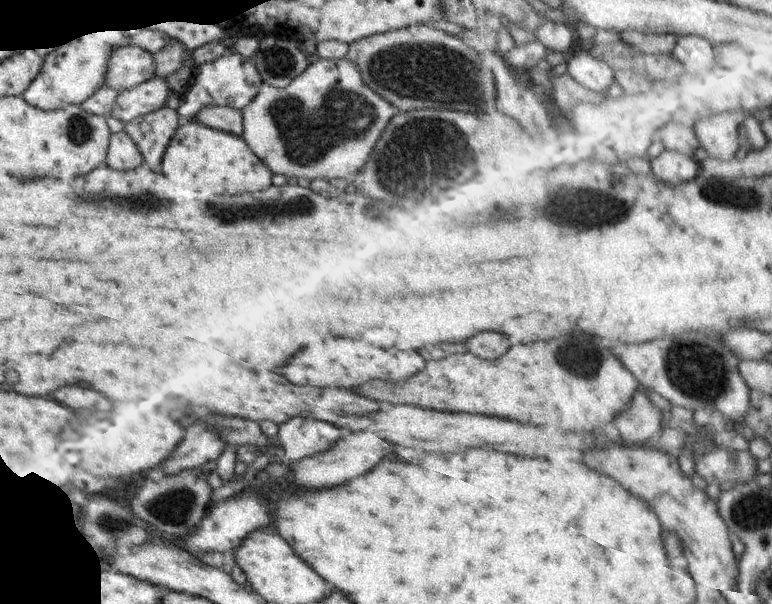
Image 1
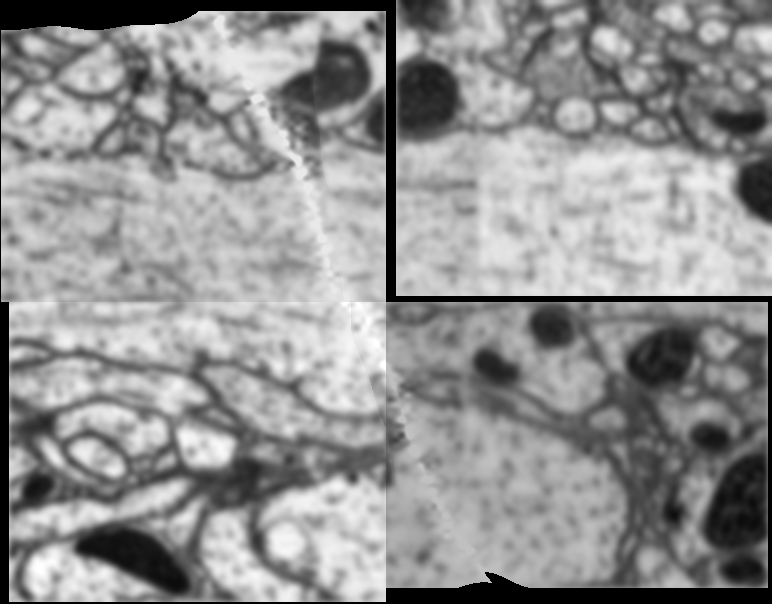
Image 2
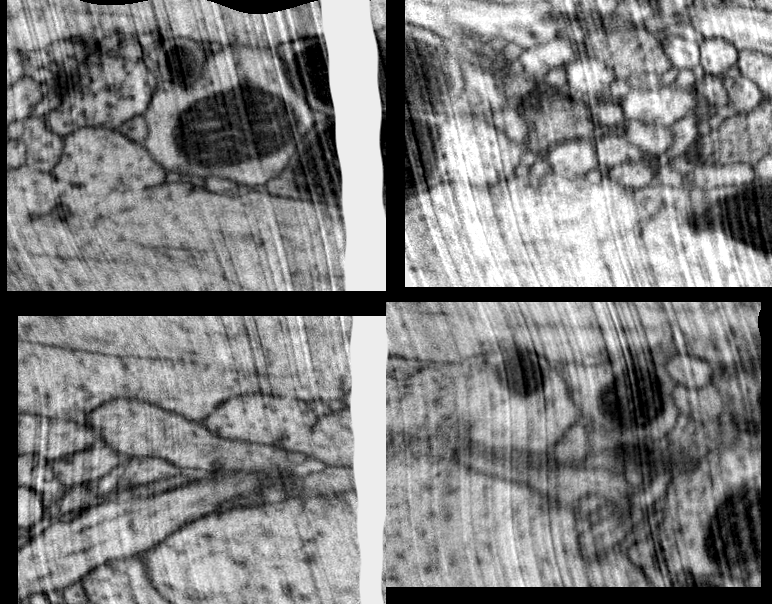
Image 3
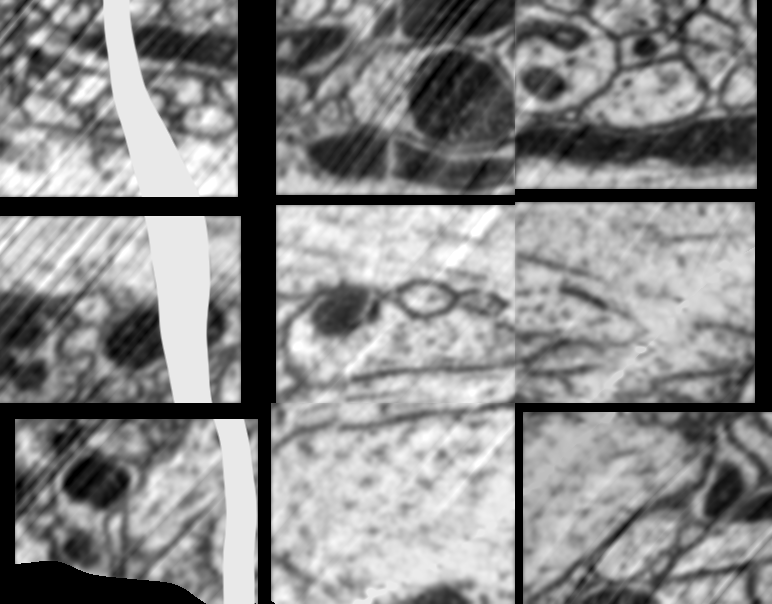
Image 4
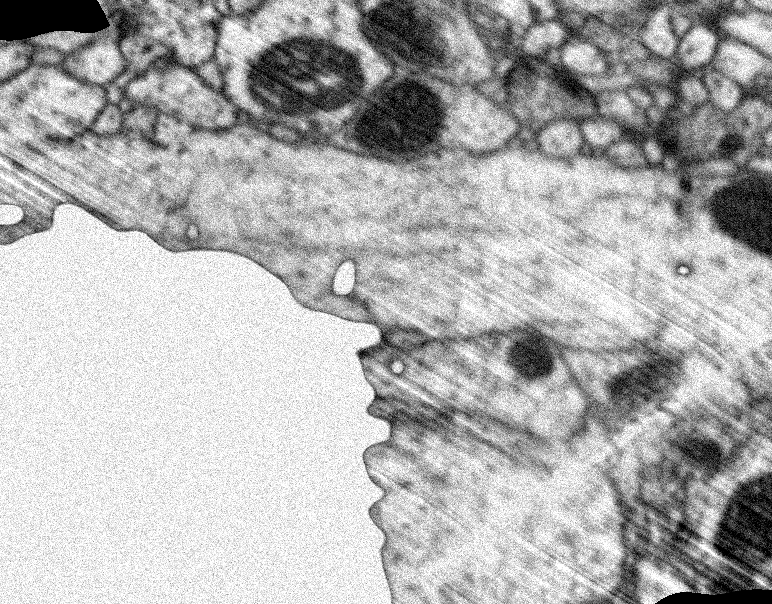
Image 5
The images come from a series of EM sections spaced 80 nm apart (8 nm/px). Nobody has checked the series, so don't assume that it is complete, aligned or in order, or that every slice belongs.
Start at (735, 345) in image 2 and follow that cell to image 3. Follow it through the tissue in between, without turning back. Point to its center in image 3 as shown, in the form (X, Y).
(688, 370)

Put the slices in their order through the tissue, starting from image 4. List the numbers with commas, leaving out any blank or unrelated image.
4, 1, 3, 5, 2

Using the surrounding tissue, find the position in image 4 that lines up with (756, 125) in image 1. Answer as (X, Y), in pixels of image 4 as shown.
(84, 79)

